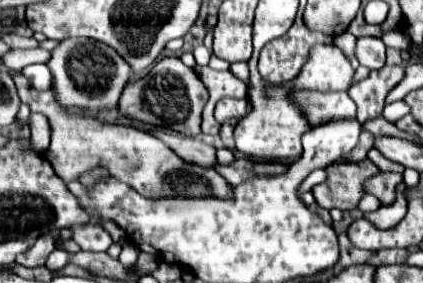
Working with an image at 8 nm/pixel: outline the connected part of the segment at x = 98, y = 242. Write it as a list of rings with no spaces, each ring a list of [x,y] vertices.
[[[76,225],[74,241],[84,251],[106,251],[112,245],[112,237],[102,225]]]

